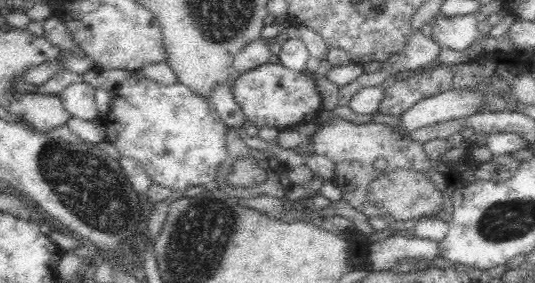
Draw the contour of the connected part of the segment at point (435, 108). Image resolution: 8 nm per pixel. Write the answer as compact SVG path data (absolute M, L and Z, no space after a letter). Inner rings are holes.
M478 90L445 91L415 103L398 116L395 125L388 125L388 128L398 136L409 137L421 127L472 115L478 112L478 107L484 101L486 98L482 98Z

